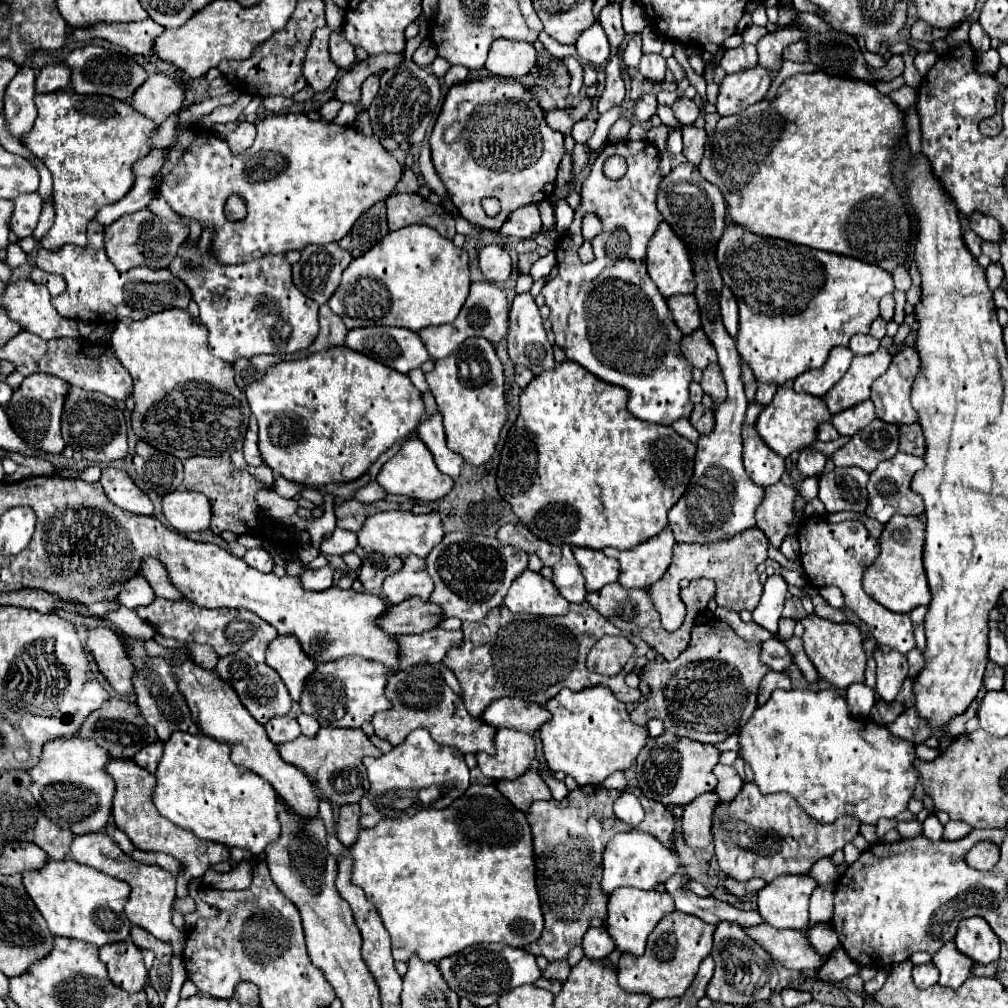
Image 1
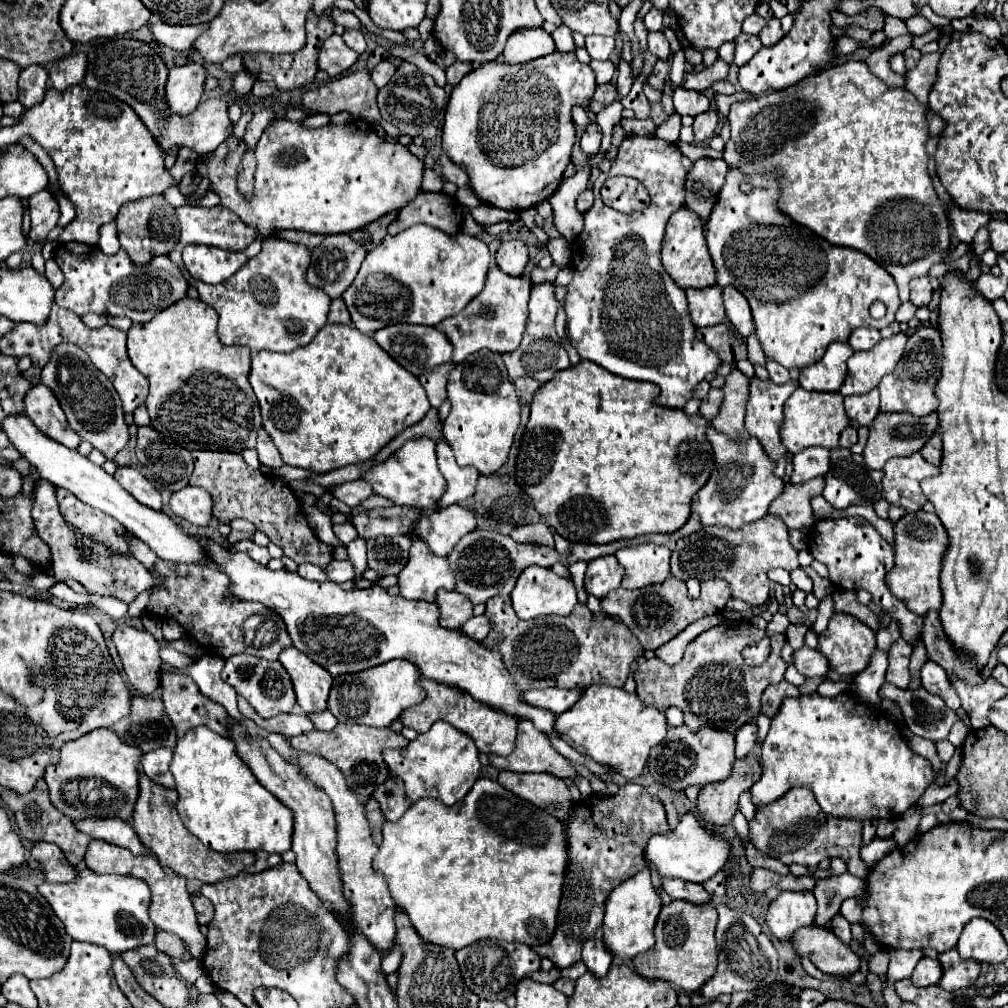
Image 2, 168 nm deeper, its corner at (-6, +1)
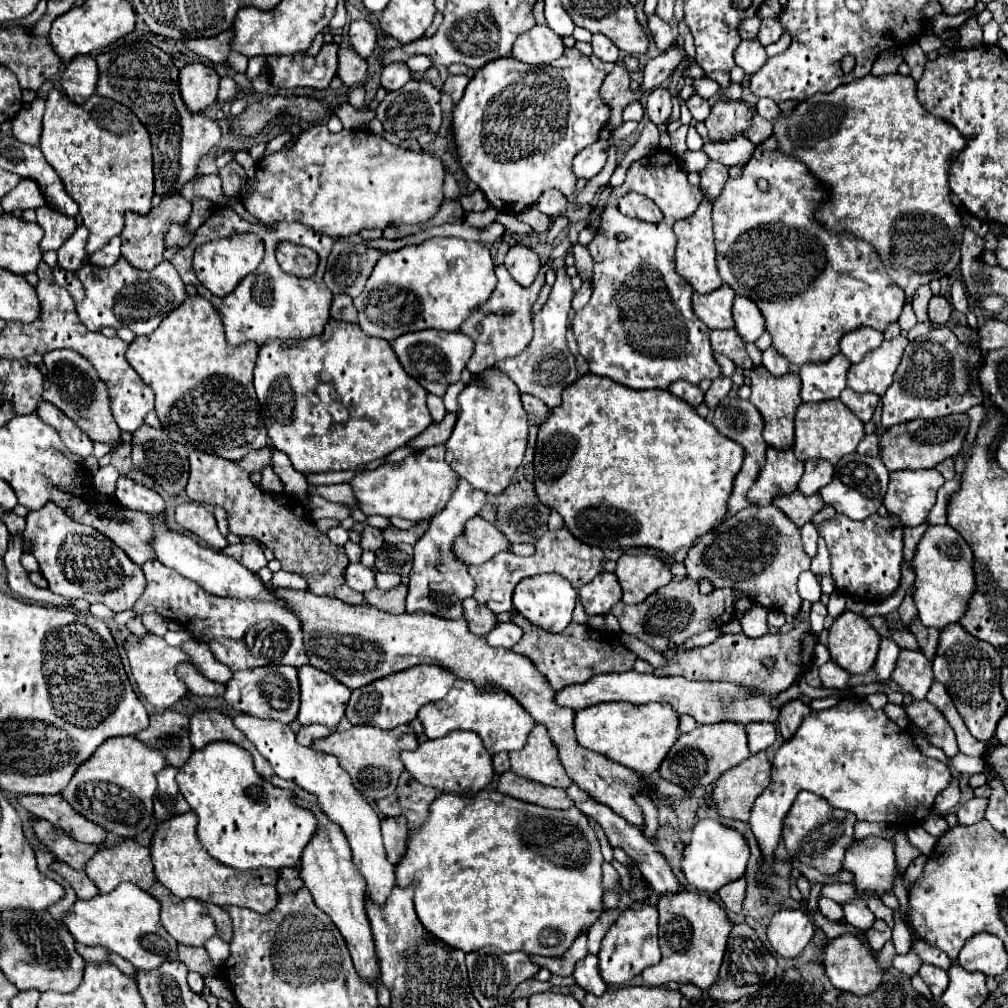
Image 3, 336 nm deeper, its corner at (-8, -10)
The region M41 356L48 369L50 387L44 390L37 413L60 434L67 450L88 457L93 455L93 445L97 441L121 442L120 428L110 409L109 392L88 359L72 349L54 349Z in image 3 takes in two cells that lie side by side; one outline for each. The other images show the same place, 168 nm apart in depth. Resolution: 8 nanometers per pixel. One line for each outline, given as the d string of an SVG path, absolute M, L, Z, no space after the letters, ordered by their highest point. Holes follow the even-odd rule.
M54 349L42 354L48 369L50 387L44 390L42 400L58 407L67 418L72 419L94 442L117 444L121 442L121 432L114 421L110 409L110 397L106 385L97 375L92 364L83 355L72 349Z
M41 400L37 405L37 413L42 420L55 429L55 432L60 434L67 450L82 457L93 455L94 440L79 429L72 419L67 418L58 407Z

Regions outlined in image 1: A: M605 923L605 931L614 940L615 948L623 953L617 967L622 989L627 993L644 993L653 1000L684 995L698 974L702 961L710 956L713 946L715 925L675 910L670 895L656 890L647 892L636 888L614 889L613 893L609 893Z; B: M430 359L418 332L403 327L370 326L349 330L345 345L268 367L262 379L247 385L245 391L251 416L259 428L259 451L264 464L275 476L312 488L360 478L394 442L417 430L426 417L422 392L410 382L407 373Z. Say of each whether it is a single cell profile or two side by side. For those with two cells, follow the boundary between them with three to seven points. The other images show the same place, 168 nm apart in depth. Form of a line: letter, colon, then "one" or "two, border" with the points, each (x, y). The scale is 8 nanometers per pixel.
A: two, border (674, 910), (668, 911), (649, 932), (642, 954), (623, 954)
B: two, border (345, 345), (376, 360), (406, 374)

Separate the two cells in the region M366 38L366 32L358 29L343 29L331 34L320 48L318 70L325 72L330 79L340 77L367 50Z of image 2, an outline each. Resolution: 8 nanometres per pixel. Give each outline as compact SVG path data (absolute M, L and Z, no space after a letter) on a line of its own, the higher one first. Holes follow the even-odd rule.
M343 29L340 35L348 48L354 50L358 55L361 55L367 50L367 35L365 31L360 31L358 29Z
M336 31L322 43L317 61L318 70L325 72L330 79L335 79L349 70L358 58L358 53L348 48L340 32Z

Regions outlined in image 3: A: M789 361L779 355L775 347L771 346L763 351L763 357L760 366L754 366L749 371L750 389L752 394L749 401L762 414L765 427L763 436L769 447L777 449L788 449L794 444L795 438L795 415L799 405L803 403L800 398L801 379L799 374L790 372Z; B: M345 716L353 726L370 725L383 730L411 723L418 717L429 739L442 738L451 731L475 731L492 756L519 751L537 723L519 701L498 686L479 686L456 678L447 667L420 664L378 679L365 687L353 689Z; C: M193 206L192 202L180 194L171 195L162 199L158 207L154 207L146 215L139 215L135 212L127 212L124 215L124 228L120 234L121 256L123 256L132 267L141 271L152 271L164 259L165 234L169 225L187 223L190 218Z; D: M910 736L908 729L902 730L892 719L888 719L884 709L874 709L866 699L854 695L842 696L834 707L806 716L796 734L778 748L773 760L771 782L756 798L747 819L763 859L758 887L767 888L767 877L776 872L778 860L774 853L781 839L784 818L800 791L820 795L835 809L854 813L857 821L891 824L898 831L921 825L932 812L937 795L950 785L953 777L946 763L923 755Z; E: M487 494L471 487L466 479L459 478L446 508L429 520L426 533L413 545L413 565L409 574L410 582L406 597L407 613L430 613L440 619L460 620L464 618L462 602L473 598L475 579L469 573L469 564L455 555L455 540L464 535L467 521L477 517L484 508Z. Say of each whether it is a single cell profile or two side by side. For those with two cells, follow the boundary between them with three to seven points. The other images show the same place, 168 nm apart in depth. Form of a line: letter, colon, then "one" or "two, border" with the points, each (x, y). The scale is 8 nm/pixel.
A: two, border (762, 363), (771, 374), (781, 375), (789, 372)
B: two, border (457, 678), (442, 698), (437, 701), (428, 702), (419, 710), (416, 714), (417, 716)
C: one
D: one
E: one

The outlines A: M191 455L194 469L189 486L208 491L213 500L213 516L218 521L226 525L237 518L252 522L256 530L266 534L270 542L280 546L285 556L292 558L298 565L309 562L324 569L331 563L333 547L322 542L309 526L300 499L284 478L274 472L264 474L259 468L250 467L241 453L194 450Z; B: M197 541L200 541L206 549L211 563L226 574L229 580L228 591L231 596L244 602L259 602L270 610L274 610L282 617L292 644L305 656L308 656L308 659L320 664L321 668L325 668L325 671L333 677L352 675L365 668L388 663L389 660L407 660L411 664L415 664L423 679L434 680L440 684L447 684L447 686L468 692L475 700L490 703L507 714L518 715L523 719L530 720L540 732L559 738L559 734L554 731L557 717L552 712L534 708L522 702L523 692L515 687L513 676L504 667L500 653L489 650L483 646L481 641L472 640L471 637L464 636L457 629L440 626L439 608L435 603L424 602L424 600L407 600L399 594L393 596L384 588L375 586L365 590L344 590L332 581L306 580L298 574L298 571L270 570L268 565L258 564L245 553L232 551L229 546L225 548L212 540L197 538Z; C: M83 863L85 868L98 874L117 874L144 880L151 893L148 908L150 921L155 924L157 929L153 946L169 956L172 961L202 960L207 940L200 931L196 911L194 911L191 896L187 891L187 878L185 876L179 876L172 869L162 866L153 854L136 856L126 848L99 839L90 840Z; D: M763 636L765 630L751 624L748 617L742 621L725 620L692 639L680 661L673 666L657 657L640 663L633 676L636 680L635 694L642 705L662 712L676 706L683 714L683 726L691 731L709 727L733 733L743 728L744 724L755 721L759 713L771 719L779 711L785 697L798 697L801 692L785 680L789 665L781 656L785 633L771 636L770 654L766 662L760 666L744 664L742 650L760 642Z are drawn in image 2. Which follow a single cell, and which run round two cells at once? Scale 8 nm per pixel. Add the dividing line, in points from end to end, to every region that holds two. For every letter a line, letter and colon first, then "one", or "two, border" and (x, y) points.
A: one
B: one
C: two, border (157, 929), (175, 933), (182, 941), (191, 958)
D: two, border (784, 680), (770, 683), (763, 690), (760, 699), (760, 712)

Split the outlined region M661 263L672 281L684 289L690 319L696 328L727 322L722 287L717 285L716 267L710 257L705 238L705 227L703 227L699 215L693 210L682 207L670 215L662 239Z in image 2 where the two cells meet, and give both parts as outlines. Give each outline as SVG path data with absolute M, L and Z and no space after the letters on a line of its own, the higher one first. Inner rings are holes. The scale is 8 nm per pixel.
M682 207L670 215L662 239L661 263L672 281L684 291L688 288L703 289L717 286L716 267L710 257L705 238L705 227L699 215L693 210Z
M722 287L685 290L688 312L696 328L715 326L727 322L722 299Z

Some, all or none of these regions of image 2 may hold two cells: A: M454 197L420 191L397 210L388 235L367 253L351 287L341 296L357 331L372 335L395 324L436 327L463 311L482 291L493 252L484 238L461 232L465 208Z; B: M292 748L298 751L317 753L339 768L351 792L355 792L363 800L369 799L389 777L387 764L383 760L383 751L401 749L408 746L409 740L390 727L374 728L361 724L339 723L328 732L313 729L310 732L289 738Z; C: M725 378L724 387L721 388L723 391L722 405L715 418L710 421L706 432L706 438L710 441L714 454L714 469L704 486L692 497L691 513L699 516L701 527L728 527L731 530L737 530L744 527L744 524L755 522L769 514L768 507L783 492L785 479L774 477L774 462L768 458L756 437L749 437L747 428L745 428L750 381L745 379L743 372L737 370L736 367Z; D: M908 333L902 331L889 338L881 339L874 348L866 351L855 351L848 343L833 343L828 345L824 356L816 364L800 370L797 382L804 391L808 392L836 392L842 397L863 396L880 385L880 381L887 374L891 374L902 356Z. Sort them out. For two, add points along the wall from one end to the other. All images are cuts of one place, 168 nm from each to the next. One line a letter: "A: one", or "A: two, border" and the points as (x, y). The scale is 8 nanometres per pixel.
A: two, border (460, 232), (457, 231), (450, 235), (437, 227), (417, 223), (395, 234), (388, 234)
B: one
C: two, border (710, 423), (717, 431), (739, 441), (746, 439), (748, 436)
D: two, border (854, 350), (846, 360), (847, 372), (838, 390)

